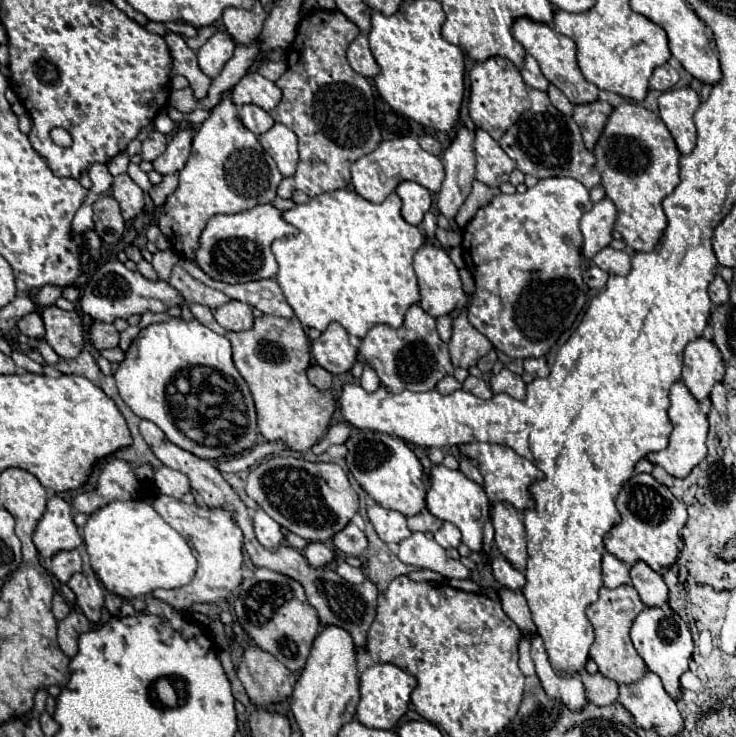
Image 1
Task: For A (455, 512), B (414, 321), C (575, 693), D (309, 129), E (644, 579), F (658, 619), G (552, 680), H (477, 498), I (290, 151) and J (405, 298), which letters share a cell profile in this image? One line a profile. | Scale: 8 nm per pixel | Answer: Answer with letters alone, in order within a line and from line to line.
A H
B
C G
D
E
F
I
J

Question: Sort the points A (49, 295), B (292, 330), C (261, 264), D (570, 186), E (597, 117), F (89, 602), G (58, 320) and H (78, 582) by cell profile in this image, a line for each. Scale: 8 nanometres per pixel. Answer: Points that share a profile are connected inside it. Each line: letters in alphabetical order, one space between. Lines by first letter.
A
B
C
D
E
F H
G

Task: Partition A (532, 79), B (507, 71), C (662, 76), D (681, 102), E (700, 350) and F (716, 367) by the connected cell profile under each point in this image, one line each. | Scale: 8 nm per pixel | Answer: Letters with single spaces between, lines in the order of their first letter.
A
B
C
D
E F

